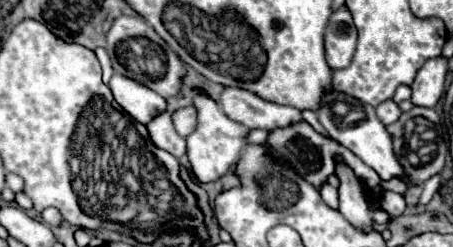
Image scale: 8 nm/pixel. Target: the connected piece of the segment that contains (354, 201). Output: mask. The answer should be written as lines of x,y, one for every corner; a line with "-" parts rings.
335,157
335,175
339,177
339,211
345,215
349,223
363,231
371,231
373,219
369,217
367,197
361,181
355,177
353,169
349,169
341,157

